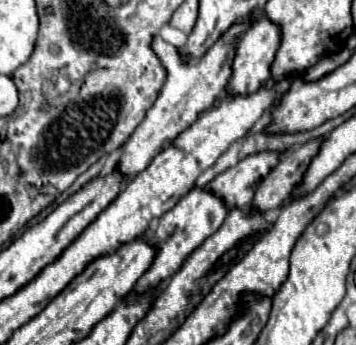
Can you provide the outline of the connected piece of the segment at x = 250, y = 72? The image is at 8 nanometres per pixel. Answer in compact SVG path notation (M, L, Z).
M268 17L254 21L242 35L242 41L238 41L234 73L228 81L228 89L238 89L238 93L254 93L262 81L268 81L280 41L282 27L278 23Z

